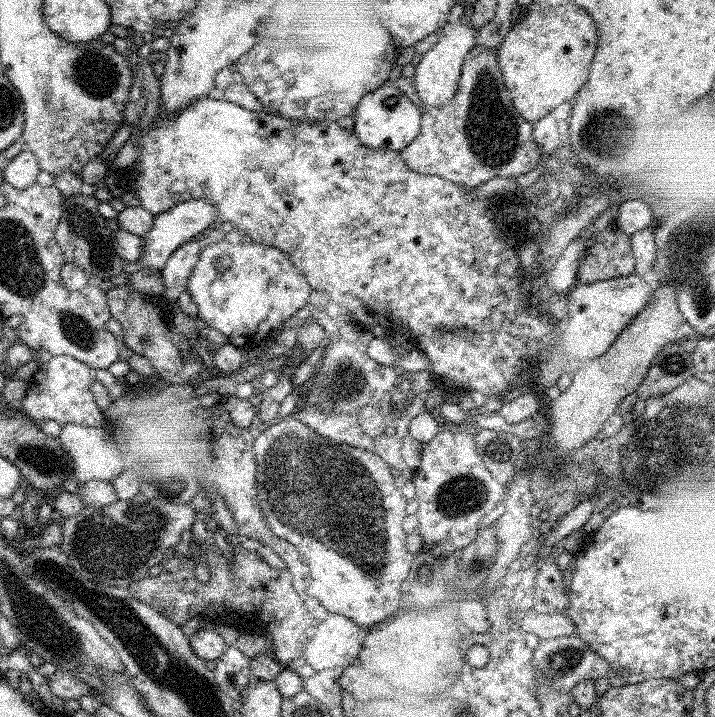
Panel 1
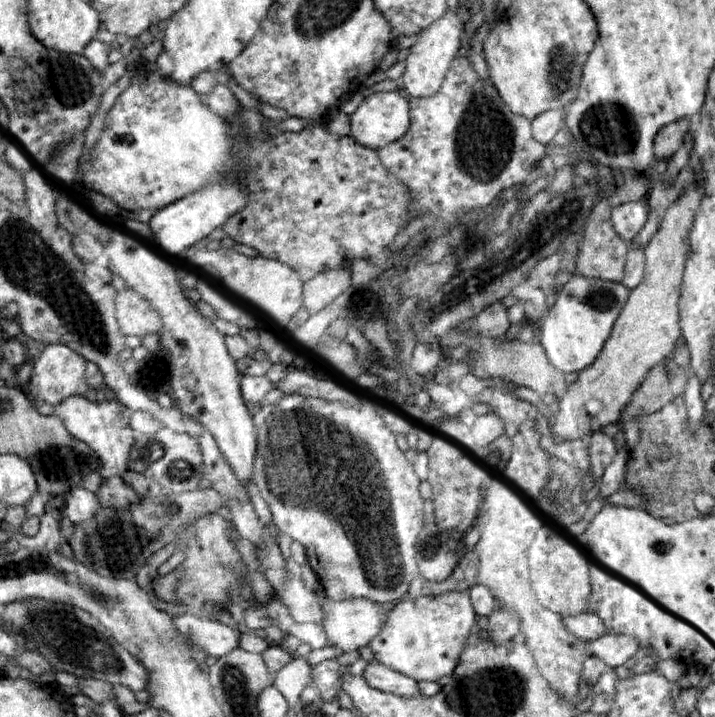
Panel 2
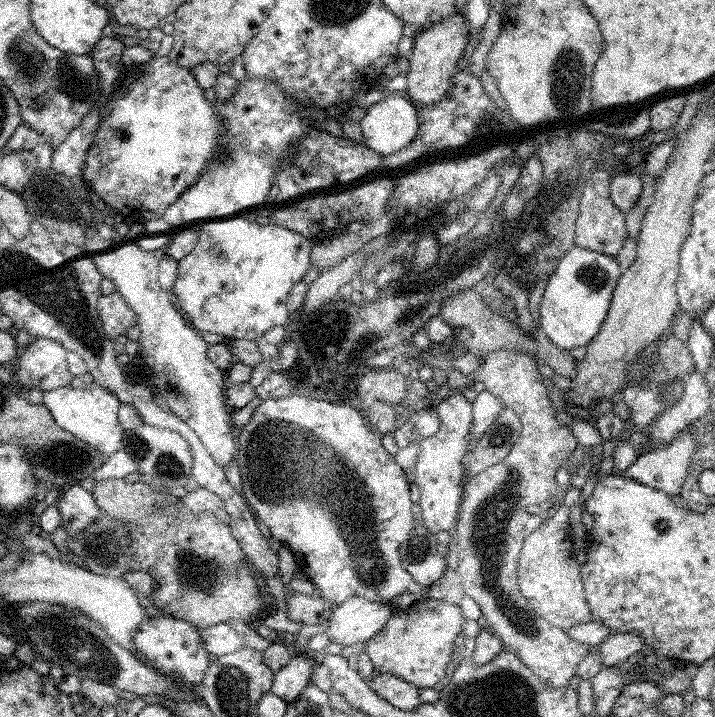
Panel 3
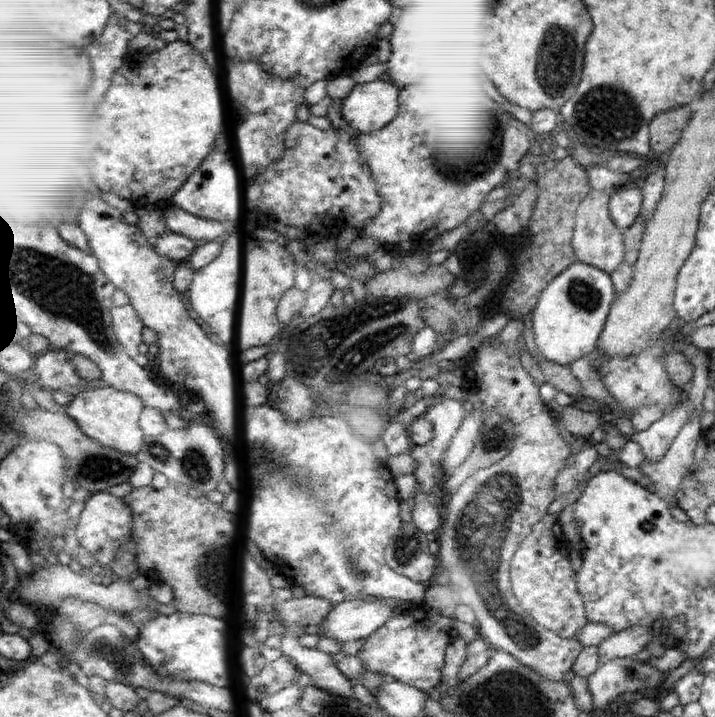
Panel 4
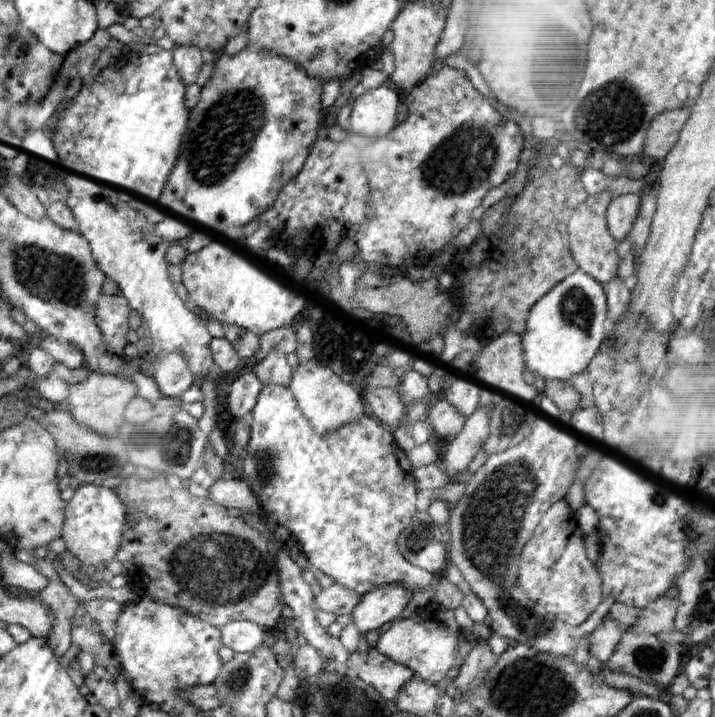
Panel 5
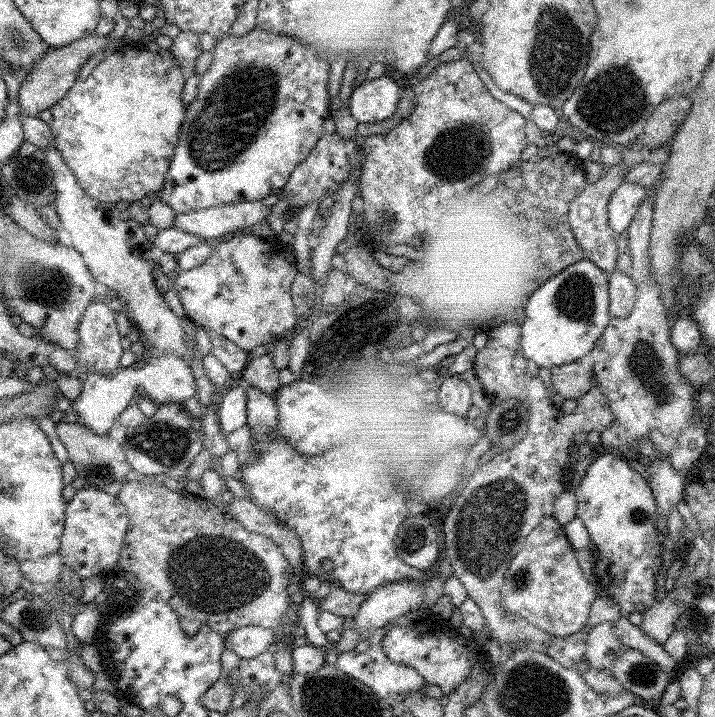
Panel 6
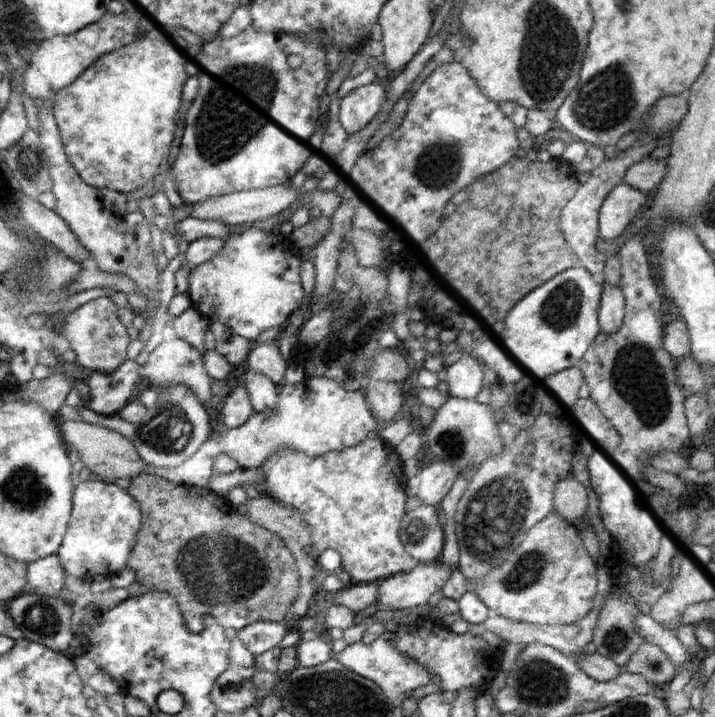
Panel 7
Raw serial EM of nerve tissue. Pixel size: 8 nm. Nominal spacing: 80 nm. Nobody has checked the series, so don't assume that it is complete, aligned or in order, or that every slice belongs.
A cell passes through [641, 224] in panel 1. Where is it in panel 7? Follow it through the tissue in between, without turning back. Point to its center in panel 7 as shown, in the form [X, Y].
[624, 205]

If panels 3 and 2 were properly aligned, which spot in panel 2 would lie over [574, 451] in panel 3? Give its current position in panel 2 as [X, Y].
[565, 474]

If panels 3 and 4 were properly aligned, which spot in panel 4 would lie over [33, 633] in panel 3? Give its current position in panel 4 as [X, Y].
[50, 638]

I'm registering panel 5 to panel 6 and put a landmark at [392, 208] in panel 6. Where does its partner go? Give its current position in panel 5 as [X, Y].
[384, 224]

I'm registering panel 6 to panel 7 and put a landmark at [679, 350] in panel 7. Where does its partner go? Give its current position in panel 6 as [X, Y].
[684, 345]

